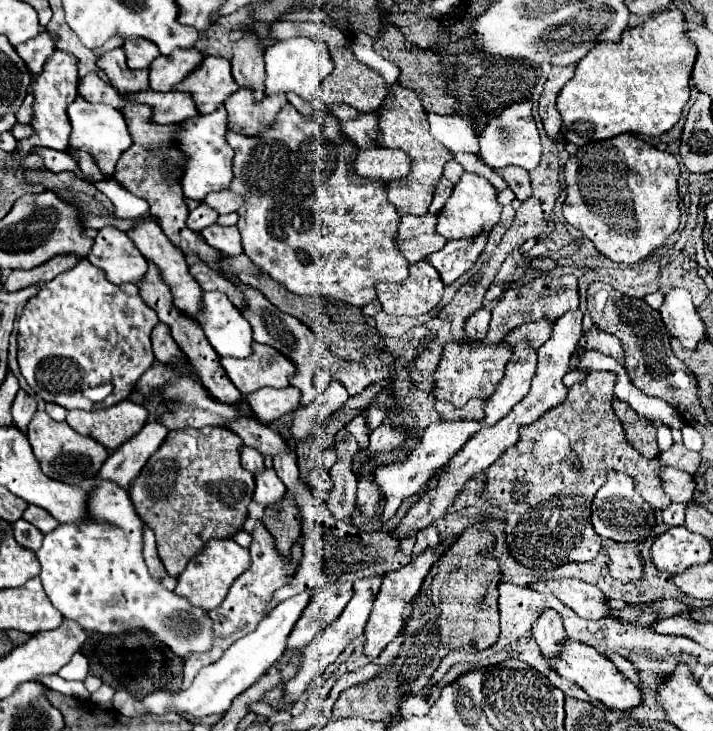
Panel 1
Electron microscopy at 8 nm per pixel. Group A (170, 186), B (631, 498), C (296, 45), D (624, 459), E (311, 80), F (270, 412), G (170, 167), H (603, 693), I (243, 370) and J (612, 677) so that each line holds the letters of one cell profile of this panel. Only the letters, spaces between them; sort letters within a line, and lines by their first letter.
A G
B
C E
D
F
H J
I

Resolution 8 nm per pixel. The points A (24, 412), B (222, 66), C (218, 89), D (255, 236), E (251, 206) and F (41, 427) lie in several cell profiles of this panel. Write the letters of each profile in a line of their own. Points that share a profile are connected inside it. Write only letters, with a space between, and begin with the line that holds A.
A
B C
D E
F

